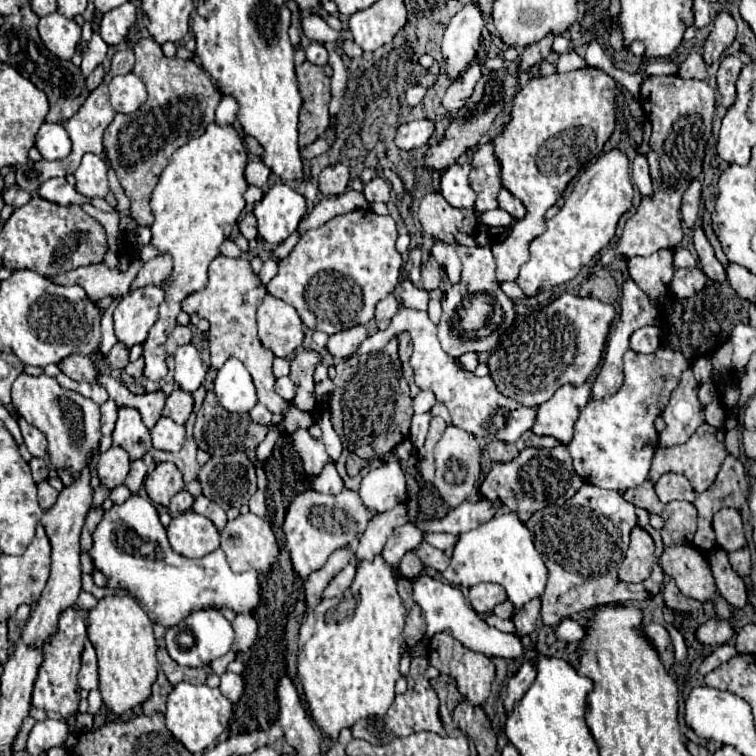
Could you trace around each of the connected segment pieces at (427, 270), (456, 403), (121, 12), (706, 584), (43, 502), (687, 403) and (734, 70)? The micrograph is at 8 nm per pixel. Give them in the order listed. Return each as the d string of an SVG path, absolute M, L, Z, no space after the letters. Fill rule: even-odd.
M430 256L430 258L422 264L422 280L420 280L420 286L422 286L424 290L434 290L434 288L440 286L442 278L444 278L442 266Z
M400 308L396 312L396 316L392 318L388 330L374 332L370 338L366 338L362 342L358 352L368 354L368 352L382 350L392 338L396 338L404 332L408 332L410 340L412 340L414 354L410 358L410 366L414 370L414 380L416 380L418 388L432 390L436 394L436 400L446 404L446 408L450 410L450 416L452 416L452 424L474 434L476 438L504 440L504 442L516 442L526 430L532 428L532 424L536 420L536 408L534 406L520 406L520 402L500 394L496 382L492 382L492 376L478 378L476 374L464 370L456 358L448 356L442 350L440 340L436 336L436 324L432 324L432 320L428 318L426 312Z
M126 2L110 12L104 14L102 24L100 24L100 36L106 44L116 46L120 44L128 32L134 28L138 20L138 8L134 6L134 2Z
M668 546L660 556L660 568L674 578L680 592L698 602L710 602L716 584L706 560L694 546Z
M48 480L38 482L38 502L40 502L40 508L48 510L56 502L56 498L58 498L58 490L54 490Z
M684 370L670 402L662 412L666 428L658 434L658 444L668 448L688 442L700 424L704 424L704 406L698 400L698 382L692 370Z
M724 56L718 68L718 92L722 96L722 104L730 108L736 100L736 80L742 70L742 62L736 56Z

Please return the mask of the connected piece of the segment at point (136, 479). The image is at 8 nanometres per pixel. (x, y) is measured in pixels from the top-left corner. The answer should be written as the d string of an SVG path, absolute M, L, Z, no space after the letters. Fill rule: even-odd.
M134 460L132 462L132 468L130 468L130 474L126 478L126 486L130 488L132 494L136 494L144 482L144 476L146 476L146 464L142 460Z

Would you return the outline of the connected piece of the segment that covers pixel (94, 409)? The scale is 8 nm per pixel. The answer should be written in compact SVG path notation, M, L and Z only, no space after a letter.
M20 374L12 384L12 404L24 416L26 422L40 428L48 438L48 454L56 468L66 466L72 476L78 476L78 470L84 466L86 458L98 448L102 438L100 432L100 408L90 398L84 398L78 392L62 388L54 378L28 376Z

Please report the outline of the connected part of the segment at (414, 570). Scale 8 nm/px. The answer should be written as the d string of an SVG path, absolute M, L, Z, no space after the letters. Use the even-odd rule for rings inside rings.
M406 552L406 554L402 556L400 564L398 564L398 572L400 572L400 576L404 576L404 578L416 578L416 576L420 576L420 570L422 570L422 568L424 568L424 566L422 566L420 558L416 558L414 552Z

